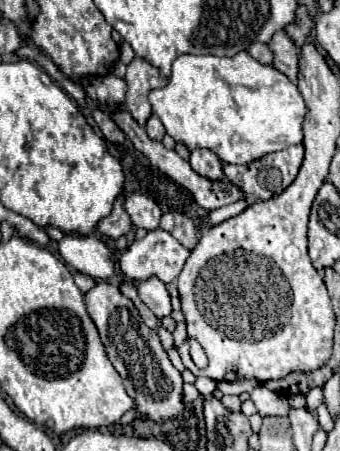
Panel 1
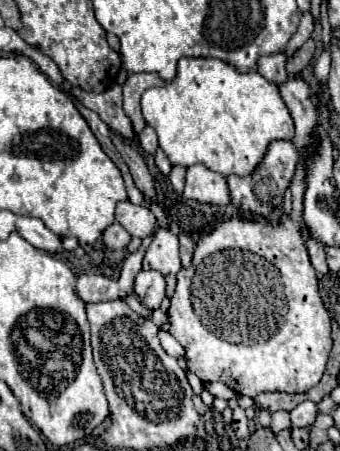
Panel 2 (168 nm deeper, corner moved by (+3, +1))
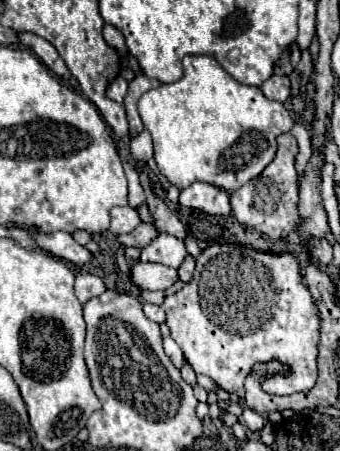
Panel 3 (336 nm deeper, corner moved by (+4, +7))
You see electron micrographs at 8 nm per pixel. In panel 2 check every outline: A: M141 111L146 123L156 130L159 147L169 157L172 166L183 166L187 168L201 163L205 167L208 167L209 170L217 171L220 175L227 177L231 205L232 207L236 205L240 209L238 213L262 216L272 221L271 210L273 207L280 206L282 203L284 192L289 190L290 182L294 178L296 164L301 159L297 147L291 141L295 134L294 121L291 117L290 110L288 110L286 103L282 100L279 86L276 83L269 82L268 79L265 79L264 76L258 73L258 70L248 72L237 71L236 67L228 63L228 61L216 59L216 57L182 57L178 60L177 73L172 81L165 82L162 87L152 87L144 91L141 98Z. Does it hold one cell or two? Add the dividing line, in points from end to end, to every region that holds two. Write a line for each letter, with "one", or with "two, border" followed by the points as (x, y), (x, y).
A: two, border (290, 140), (272, 140), (266, 147), (261, 160), (248, 174), (231, 173), (226, 176)

